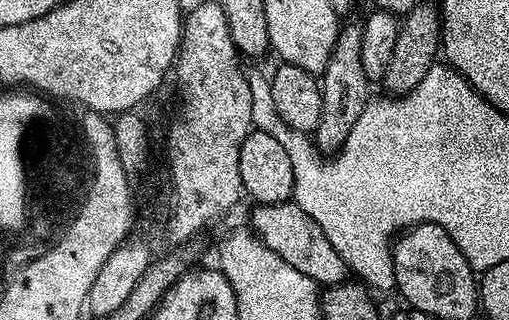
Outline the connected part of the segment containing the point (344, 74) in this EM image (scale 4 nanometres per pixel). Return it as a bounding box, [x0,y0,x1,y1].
[313,21,369,152]

